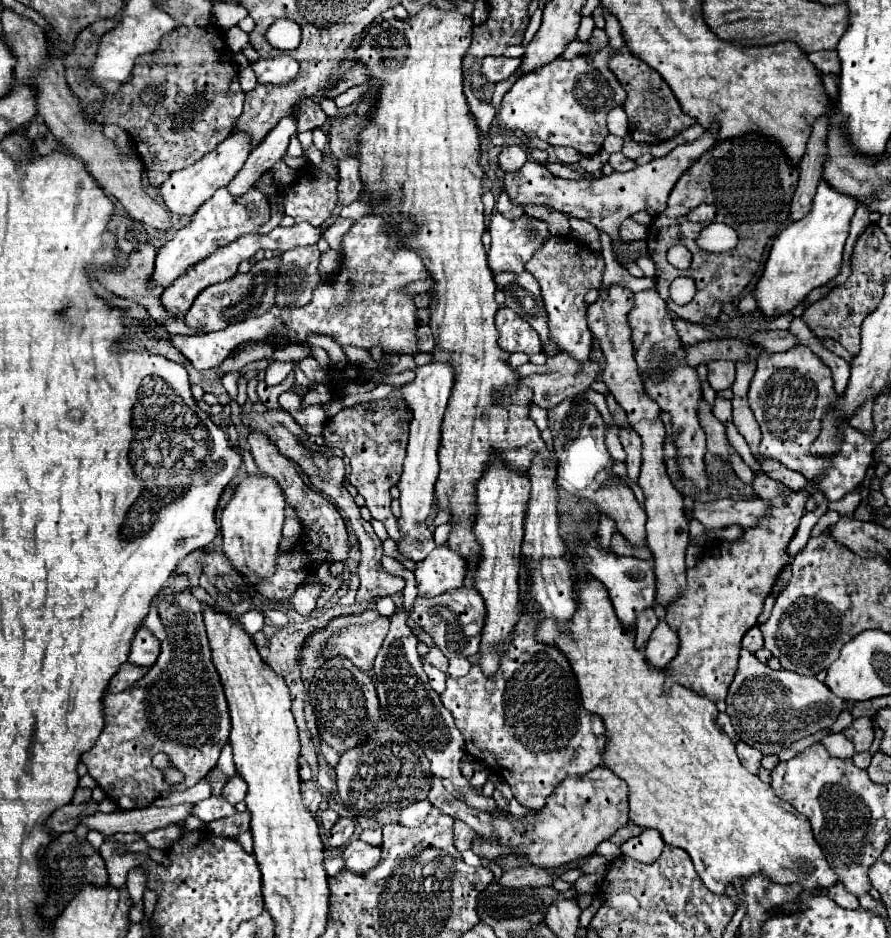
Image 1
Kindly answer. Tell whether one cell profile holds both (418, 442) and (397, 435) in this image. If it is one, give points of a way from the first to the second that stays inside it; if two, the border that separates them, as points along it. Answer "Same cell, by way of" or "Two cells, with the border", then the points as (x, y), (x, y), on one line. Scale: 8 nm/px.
Two cells, with the border (397, 484), (403, 472), (412, 421), (412, 409), (408, 406), (407, 401), (405, 401), (401, 388)

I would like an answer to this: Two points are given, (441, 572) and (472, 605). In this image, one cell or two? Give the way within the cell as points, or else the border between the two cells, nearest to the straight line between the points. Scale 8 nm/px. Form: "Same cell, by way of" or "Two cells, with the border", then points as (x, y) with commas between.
Two cells, with the border (418, 598), (436, 597), (442, 595), (443, 593), (448, 593), (449, 591), (455, 591), (455, 589), (460, 589), (462, 586), (467, 584)

